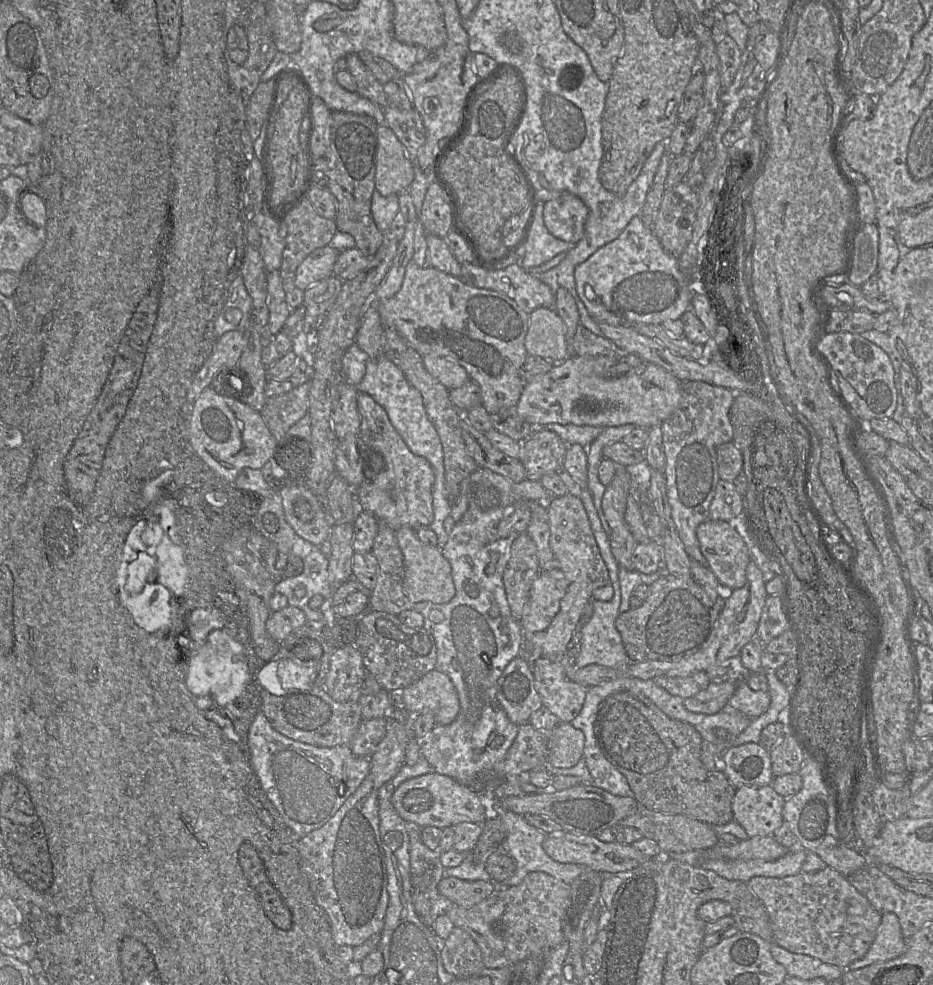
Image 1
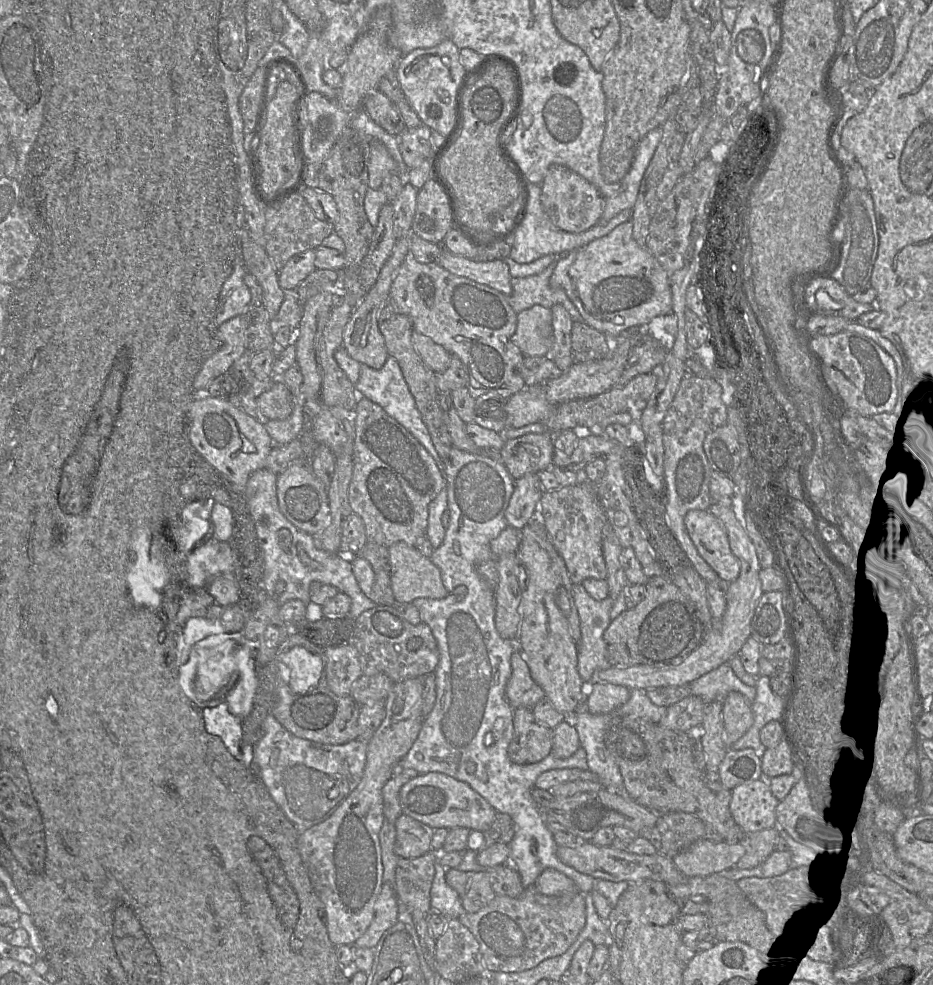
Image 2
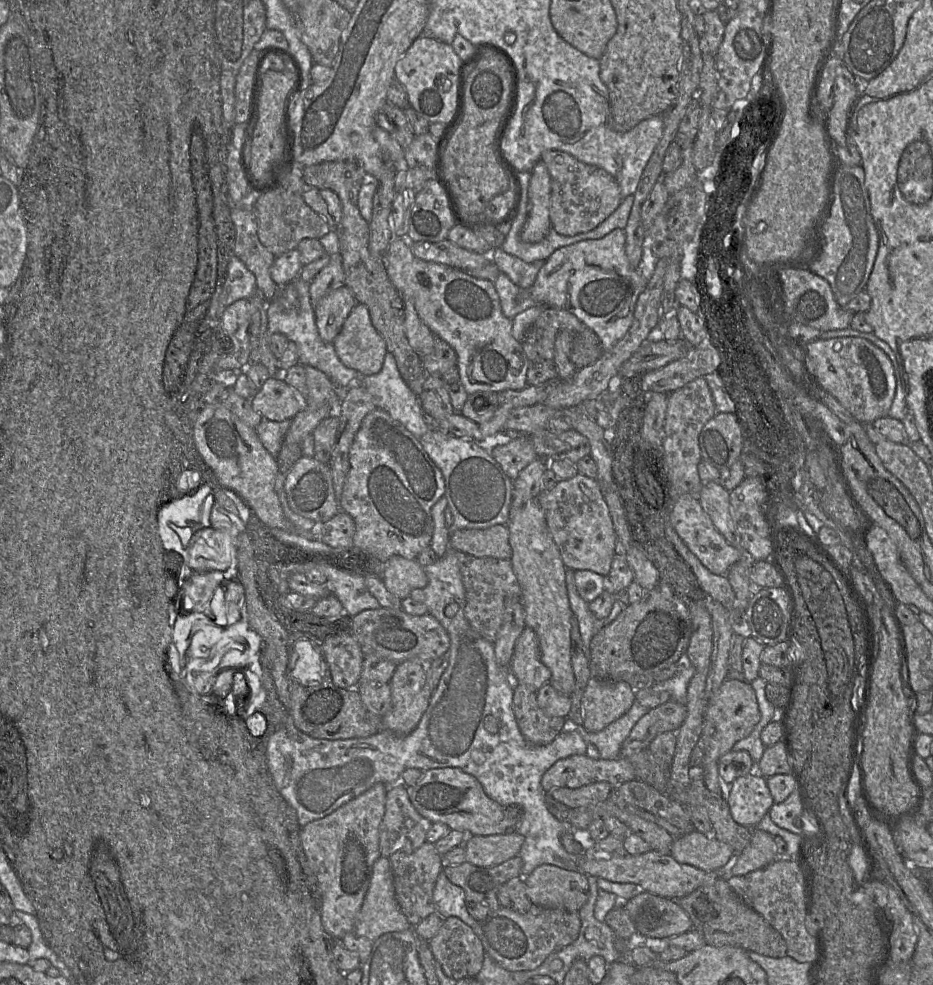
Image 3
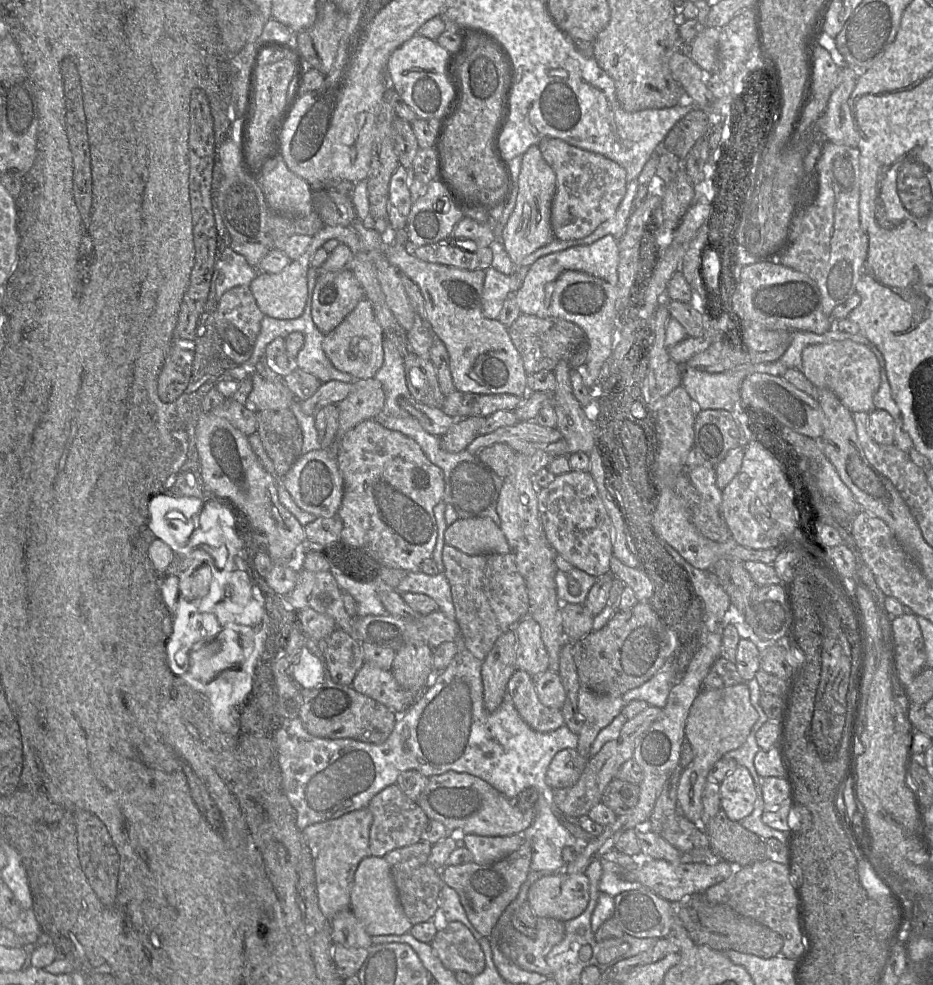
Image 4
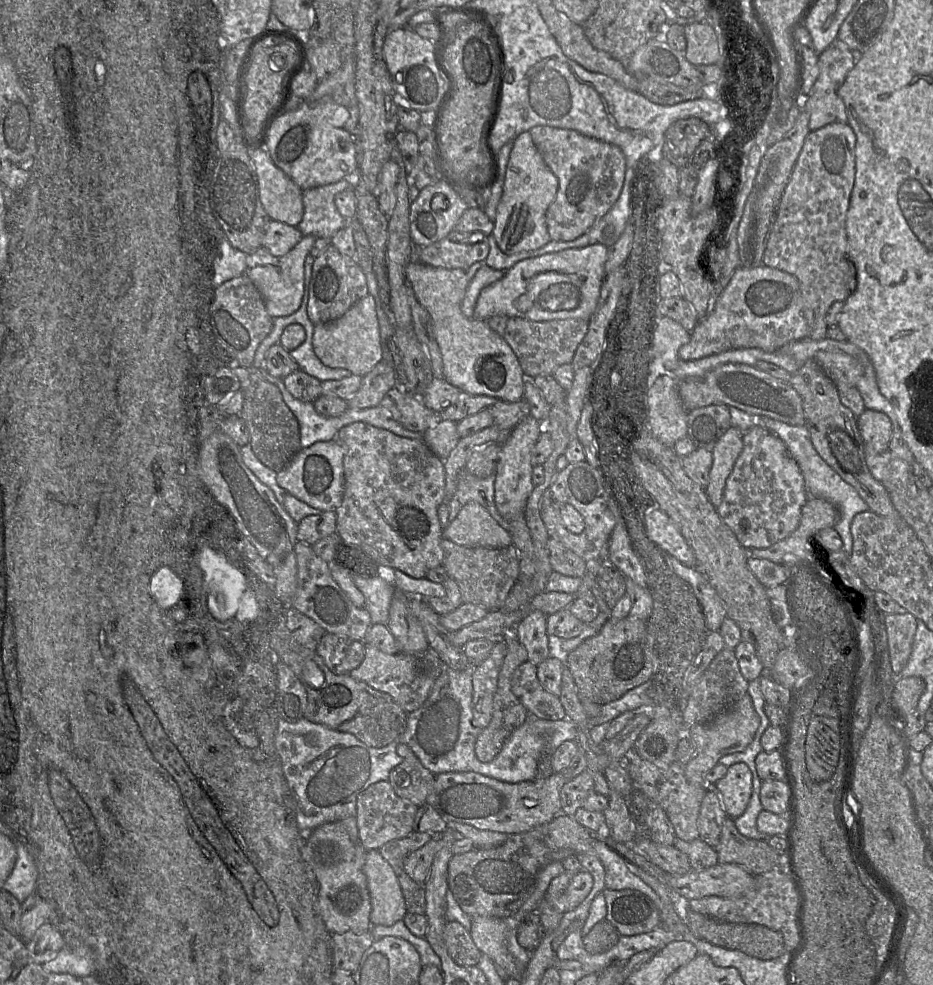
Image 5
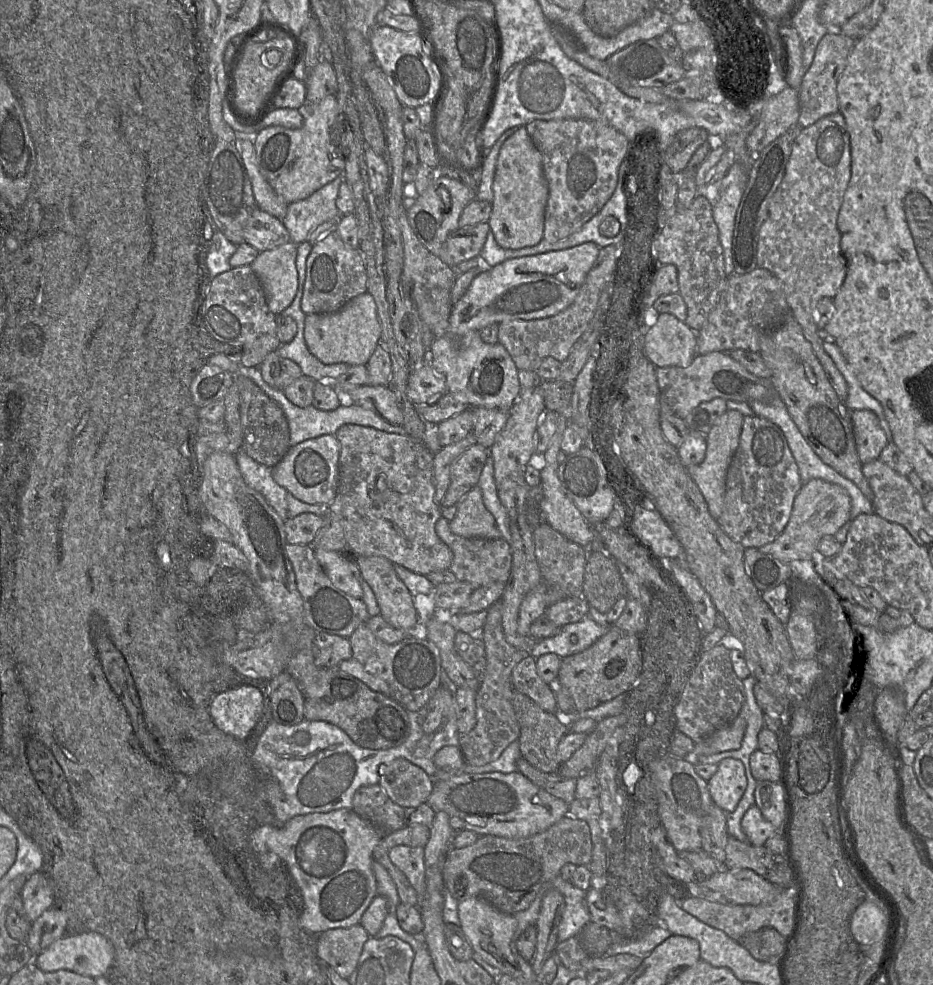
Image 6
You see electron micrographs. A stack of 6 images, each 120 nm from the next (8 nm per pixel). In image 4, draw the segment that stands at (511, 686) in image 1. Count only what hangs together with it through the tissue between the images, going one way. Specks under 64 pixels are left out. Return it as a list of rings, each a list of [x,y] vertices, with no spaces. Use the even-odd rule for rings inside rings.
[[[525,617],[514,629],[517,635],[516,667],[534,678],[549,670],[549,656],[539,624],[531,617]]]

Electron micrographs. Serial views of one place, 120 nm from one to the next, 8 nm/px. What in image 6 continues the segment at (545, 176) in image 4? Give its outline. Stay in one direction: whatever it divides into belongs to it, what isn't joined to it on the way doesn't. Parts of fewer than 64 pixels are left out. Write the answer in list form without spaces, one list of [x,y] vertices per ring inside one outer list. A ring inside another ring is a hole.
[[[520,126],[506,139],[500,149],[493,193],[492,212],[488,223],[498,245],[505,249],[521,249],[537,245],[543,239],[549,190],[543,173],[542,156],[525,126]]]

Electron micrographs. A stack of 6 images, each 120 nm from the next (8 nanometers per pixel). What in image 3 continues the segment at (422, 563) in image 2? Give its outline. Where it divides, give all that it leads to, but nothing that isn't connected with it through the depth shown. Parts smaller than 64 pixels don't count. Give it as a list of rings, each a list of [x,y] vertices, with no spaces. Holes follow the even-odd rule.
[[[394,556],[383,565],[381,579],[387,590],[400,600],[414,589],[424,588],[428,578],[417,559]]]

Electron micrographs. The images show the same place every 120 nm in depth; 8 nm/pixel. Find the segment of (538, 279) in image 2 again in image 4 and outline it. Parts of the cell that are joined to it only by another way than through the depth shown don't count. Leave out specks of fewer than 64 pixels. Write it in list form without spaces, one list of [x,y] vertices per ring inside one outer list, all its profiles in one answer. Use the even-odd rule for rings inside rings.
[[[492,266],[485,270],[482,310],[486,318],[498,319],[504,301],[521,287],[529,268],[521,266],[511,275],[505,275]]]

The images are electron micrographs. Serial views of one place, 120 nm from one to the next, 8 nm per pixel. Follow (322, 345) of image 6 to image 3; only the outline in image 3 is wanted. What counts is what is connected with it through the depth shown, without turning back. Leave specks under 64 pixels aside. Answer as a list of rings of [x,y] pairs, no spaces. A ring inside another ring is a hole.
[[[356,303],[332,344],[341,362],[346,367],[357,371],[360,376],[378,374],[388,352],[385,340],[371,322],[368,307],[362,303]]]

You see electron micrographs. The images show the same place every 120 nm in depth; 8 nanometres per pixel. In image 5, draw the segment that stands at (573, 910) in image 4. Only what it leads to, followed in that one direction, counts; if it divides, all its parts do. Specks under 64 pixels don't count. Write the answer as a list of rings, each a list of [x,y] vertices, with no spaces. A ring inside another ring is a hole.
[[[582,869],[572,877],[565,892],[560,896],[546,898],[545,902],[551,905],[556,911],[564,914],[577,908],[589,895],[592,887],[592,875]]]

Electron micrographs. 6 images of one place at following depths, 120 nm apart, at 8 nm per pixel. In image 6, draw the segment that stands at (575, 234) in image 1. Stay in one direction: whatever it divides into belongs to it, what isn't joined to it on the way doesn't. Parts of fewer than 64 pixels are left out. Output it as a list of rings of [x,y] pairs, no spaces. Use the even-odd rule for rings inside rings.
[[[587,119],[534,120],[525,128],[542,156],[548,183],[543,238],[556,243],[578,231],[610,199],[630,142],[613,127]]]

